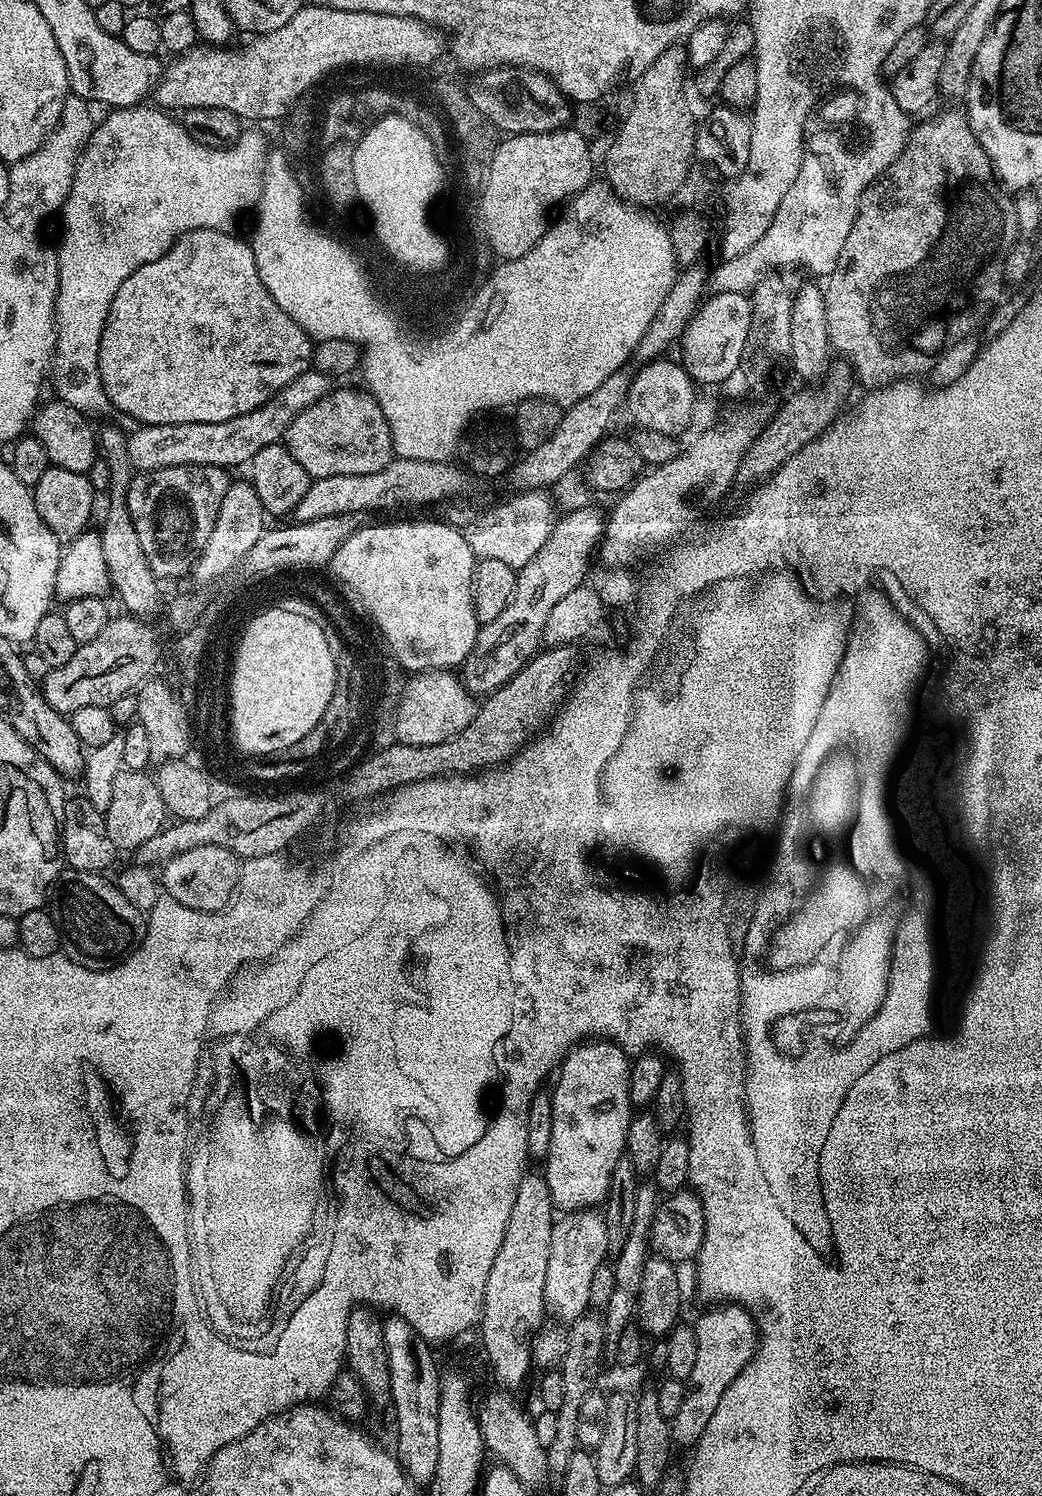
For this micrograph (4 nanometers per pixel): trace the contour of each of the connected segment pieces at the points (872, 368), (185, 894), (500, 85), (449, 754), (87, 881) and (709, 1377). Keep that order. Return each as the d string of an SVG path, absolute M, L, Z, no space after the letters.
M944 112L936 116L929 124L915 129L912 141L905 148L904 153L888 167L886 181L888 188L873 186L860 199L860 212L856 215L854 226L846 238L846 246L842 246L842 254L838 258L836 268L827 277L826 287L823 289L826 310L826 326L829 330L831 347L840 351L848 361L847 367L854 373L855 379L865 384L865 389L875 390L886 388L890 384L897 384L900 380L911 381L920 375L931 373L940 356L958 342L975 337L982 325L1000 301L1006 296L1006 281L1004 267L1007 255L1011 253L1018 241L1018 218L1016 217L1016 201L994 179L992 163L978 142L974 130L968 124L967 115L960 112Z
M203 844L177 852L162 868L162 888L182 906L199 912L223 912L233 897L240 878L237 853L217 844Z
M522 66L517 72L498 72L484 76L472 88L472 97L475 97L476 104L484 110L487 123L504 134L555 132L571 121L568 119L572 116L573 105L568 96L546 73L536 68Z
M561 646L545 647L537 652L525 668L518 670L514 678L494 692L492 698L485 699L478 716L458 735L426 746L387 747L384 757L371 760L368 766L373 775L370 776L370 783L375 793L381 794L386 788L396 788L399 784L432 780L435 776L452 776L455 772L479 774L507 764L530 738L535 737L561 711L574 680L572 667L576 664L575 650L572 646Z
M64 870L50 892L50 911L60 931L63 955L87 968L101 970L135 950L146 931L145 917L122 898L111 879L104 878L94 872Z
M724 1302L713 1308L716 1309L714 1309L713 1312L706 1313L697 1324L694 1324L696 1357L694 1358L694 1366L692 1367L690 1375L690 1383L687 1385L684 1401L680 1405L678 1412L674 1414L670 1420L670 1436L677 1445L695 1445L700 1435L706 1430L710 1418L714 1416L714 1410L718 1410L718 1402L722 1402L722 1394L726 1394L730 1382L734 1382L736 1375L739 1374L739 1372L752 1361L752 1357L756 1355L756 1349L758 1347L756 1324L752 1321L751 1314L744 1309L747 1307L740 1302Z

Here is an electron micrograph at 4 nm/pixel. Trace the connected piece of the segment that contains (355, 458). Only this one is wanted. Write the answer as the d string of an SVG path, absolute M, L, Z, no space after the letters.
M337 387L326 398L314 402L314 406L302 410L284 432L283 443L309 476L321 480L338 474L374 474L392 463L392 427L375 398L367 391L359 391Z

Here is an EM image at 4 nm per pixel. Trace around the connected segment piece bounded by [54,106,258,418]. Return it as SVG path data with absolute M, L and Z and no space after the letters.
M137 106L135 108L118 108L109 111L108 117L104 121L97 123L92 130L92 137L88 140L88 144L81 152L79 161L76 165L76 177L72 180L72 189L68 191L68 196L65 198L62 205L62 217L64 216L64 233L60 236L60 244L58 243L58 259L60 261L60 292L56 295L56 355L54 357L54 376L56 372L56 393L55 395L64 403L74 406L74 410L84 413L89 418L97 418L104 411L109 411L110 405L108 397L104 395L104 389L100 383L100 367L98 366L98 354L100 353L100 335L108 321L110 314L110 306L114 302L114 294L118 294L118 286L122 286L122 282L126 282L126 278L130 278L130 274L134 274L134 270L138 270L138 266L146 266L146 262L154 262L154 258L162 258L166 254L166 250L170 250L172 243L180 236L186 235L188 232L193 232L199 228L219 228L221 230L231 229L233 226L232 219L238 216L238 209L243 205L246 194L250 194L254 190L254 177L256 173L256 160L258 159L258 141L255 138L242 138L241 136L236 139L235 144L229 144L222 148L210 148L207 144L200 144L193 136L190 136L187 130L184 129L183 123L171 120L167 111L161 110L159 107L151 106L152 108L144 108L148 106Z

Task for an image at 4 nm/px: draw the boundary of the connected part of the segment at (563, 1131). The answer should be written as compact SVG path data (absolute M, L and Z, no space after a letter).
M580 1042L572 1048L559 1065L556 1088L552 1093L552 1129L546 1153L548 1166L542 1174L548 1180L552 1203L565 1213L592 1210L608 1199L608 1187L614 1166L625 1155L628 1127L634 1115L630 1087L630 1056L615 1042Z

